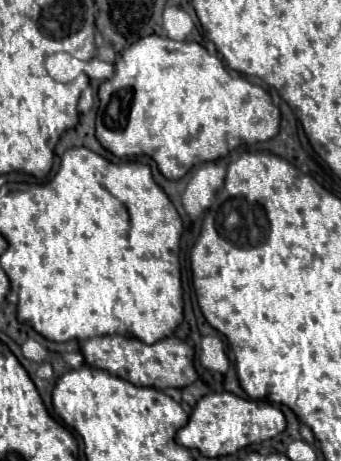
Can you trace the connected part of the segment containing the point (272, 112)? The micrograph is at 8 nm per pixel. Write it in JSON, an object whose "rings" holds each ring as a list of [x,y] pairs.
{"rings":[[[149,35],[123,49],[115,61],[115,75],[101,83],[95,135],[115,157],[151,157],[163,177],[181,179],[197,163],[215,161],[239,145],[275,137],[279,119],[279,109],[271,103],[263,87],[253,85],[245,77],[231,77],[223,63],[209,55],[199,43]]]}

